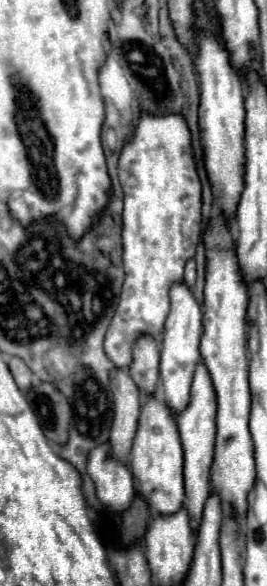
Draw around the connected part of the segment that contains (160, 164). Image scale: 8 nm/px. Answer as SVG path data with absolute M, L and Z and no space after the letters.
M144 113L138 119L138 125L134 129L132 141L128 141L120 153L118 159L118 179L124 191L124 229L122 229L122 241L124 241L124 287L120 295L120 303L116 309L116 315L108 327L106 339L104 339L104 353L116 367L130 367L130 351L134 345L134 339L142 333L154 335L158 341L162 339L164 319L170 311L170 285L176 281L182 281L184 263L196 255L196 245L200 241L202 231L202 183L196 171L194 151L192 151L192 137L186 123L186 117L180 113L170 115L150 115Z

